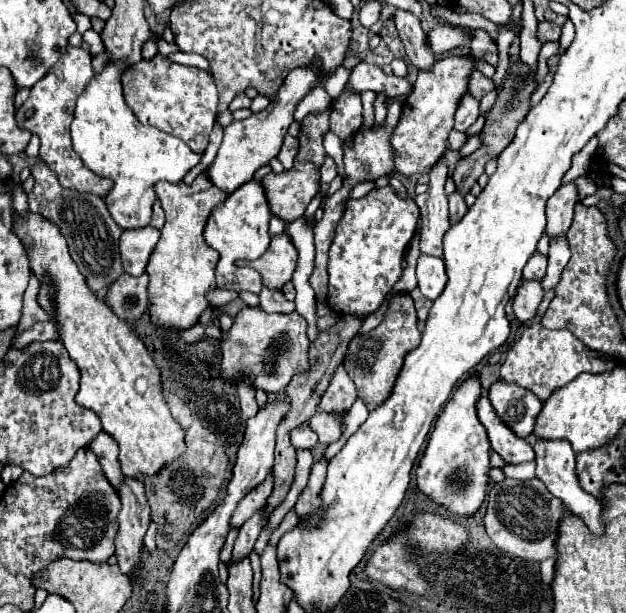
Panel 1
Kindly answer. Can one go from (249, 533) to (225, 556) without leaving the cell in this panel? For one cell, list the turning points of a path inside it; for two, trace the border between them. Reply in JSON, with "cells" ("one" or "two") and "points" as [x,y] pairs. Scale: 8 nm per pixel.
{"cells":"two","points":[[231,563],[232,551],[234,551],[234,543],[236,543],[236,539],[238,538],[240,528]]}

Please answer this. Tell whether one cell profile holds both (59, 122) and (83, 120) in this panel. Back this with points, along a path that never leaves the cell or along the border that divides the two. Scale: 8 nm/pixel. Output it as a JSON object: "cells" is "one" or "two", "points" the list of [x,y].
{"cells":"two","points":[[95,75],[86,85],[84,92],[78,97],[71,126],[71,140],[74,151],[90,171],[114,182],[114,186],[106,197]]}

